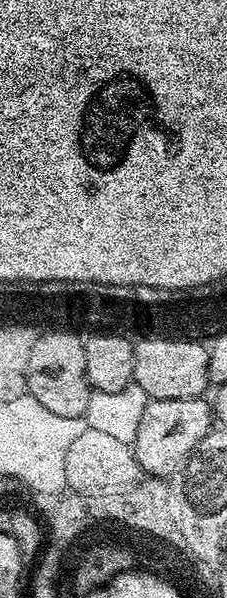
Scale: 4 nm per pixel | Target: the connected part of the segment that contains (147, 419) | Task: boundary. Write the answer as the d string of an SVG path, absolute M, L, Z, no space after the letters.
M204 396L187 399L150 400L147 411L139 423L131 450L142 474L151 477L170 478L178 473L191 455L193 448L208 435L211 422L211 405Z

